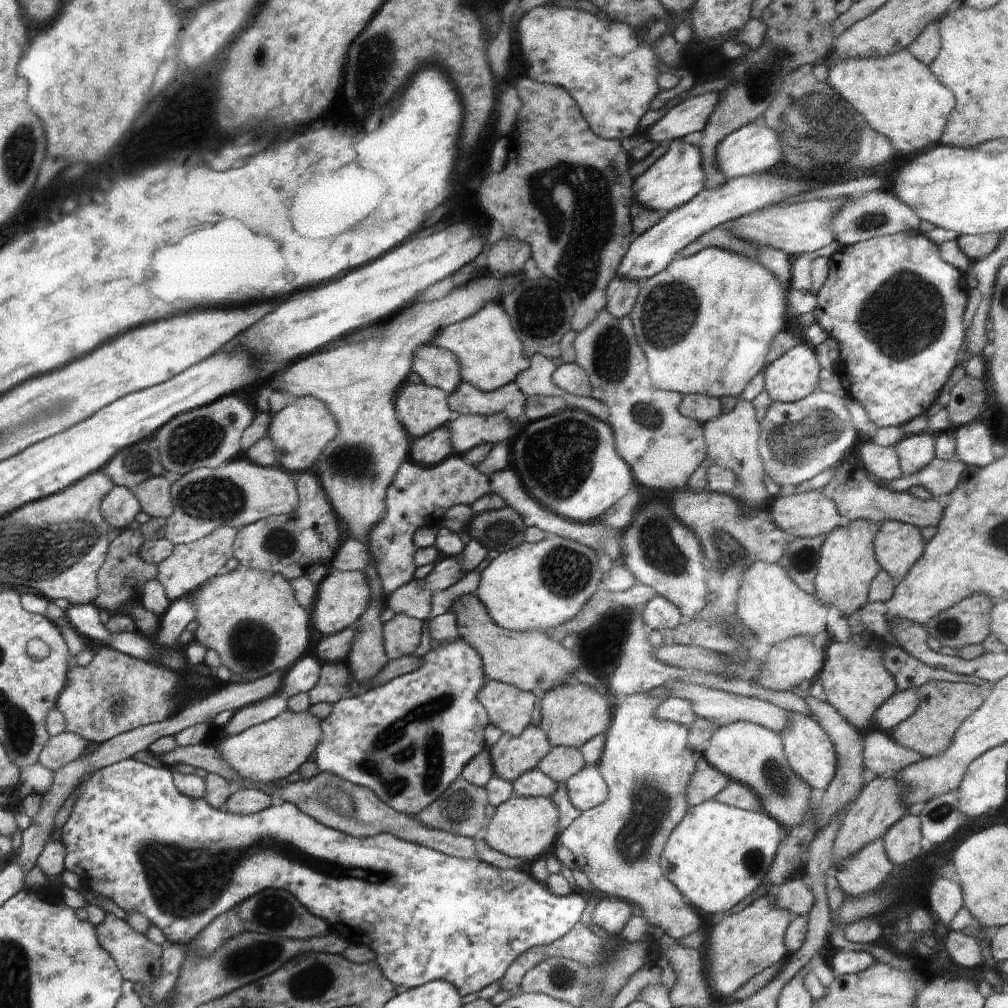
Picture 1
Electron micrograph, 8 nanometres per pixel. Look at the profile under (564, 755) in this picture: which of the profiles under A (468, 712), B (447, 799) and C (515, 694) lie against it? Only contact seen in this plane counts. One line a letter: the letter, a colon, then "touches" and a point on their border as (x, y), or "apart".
A: apart
B: apart
C: apart

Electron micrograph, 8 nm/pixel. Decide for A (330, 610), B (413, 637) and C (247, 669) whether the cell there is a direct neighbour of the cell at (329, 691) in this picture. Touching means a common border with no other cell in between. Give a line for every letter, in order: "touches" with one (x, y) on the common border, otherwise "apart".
A: apart
B: apart
C: apart

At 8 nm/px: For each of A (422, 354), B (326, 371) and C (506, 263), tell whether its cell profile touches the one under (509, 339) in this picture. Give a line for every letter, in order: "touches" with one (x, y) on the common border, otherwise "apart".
A: touches (454, 356)
B: touches (464, 318)
C: apart

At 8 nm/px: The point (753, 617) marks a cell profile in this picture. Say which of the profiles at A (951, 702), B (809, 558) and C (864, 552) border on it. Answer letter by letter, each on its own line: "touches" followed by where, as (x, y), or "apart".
A: apart
B: touches (793, 580)
C: touches (820, 600)

